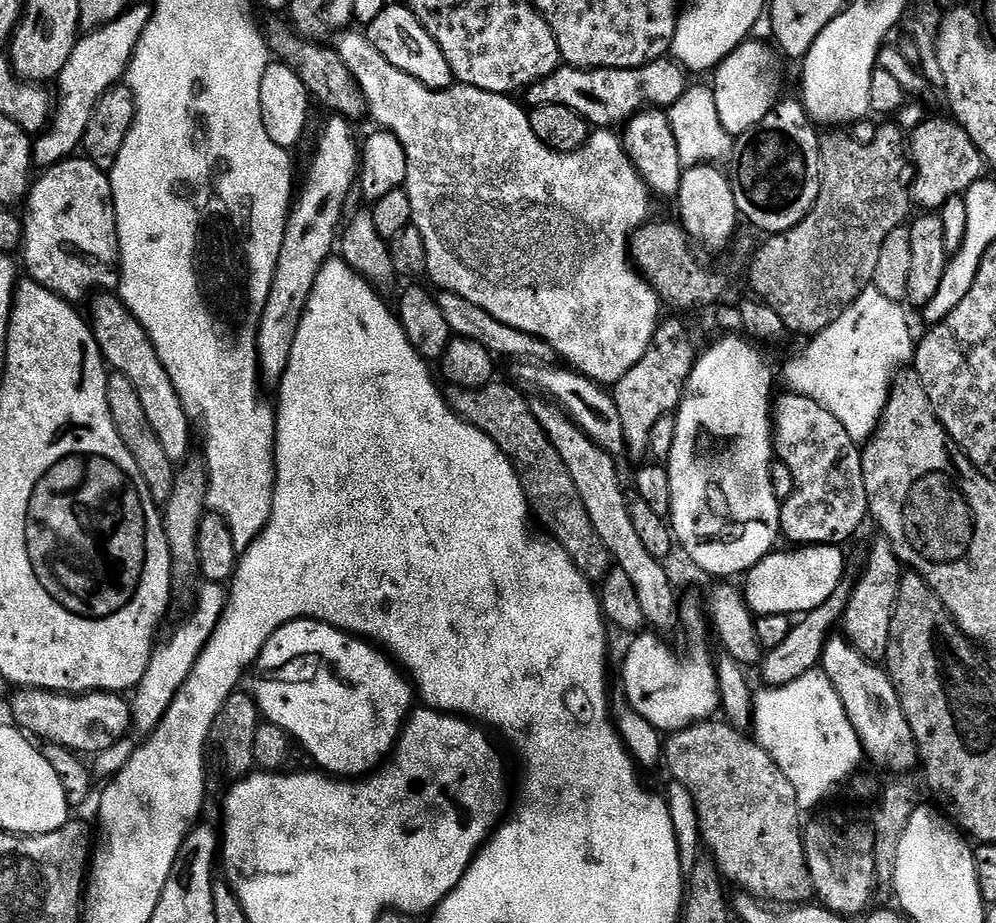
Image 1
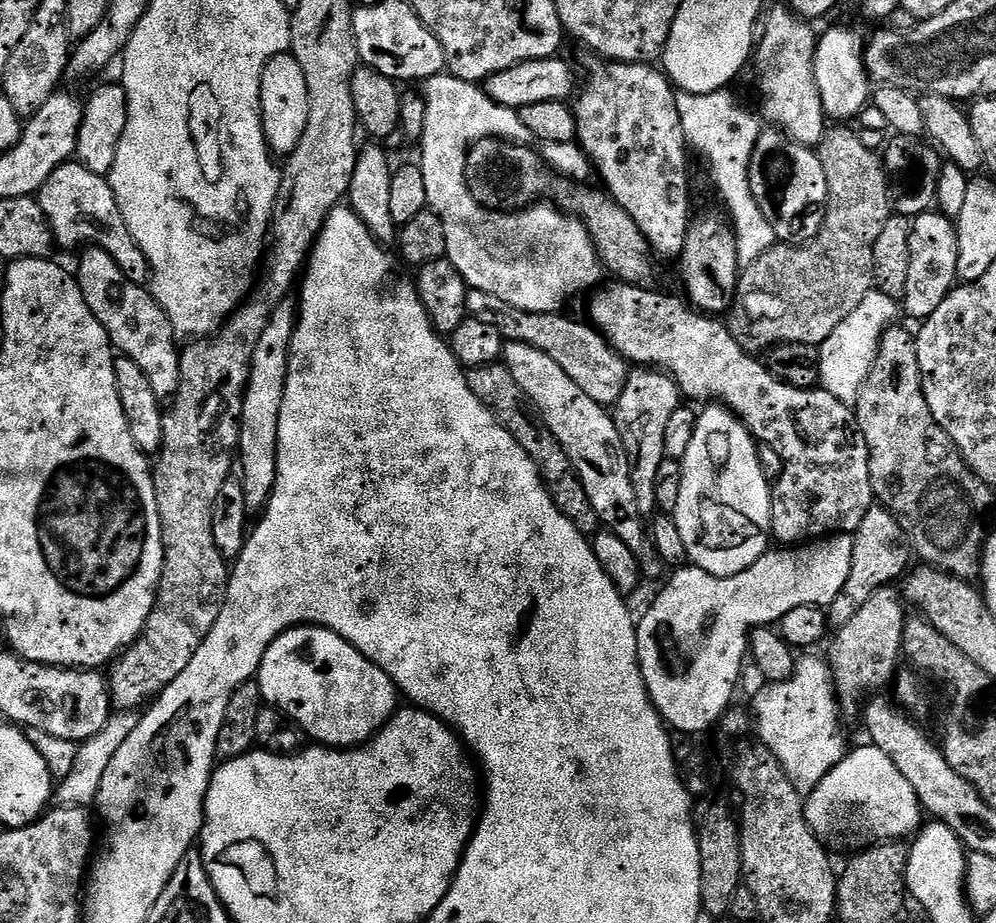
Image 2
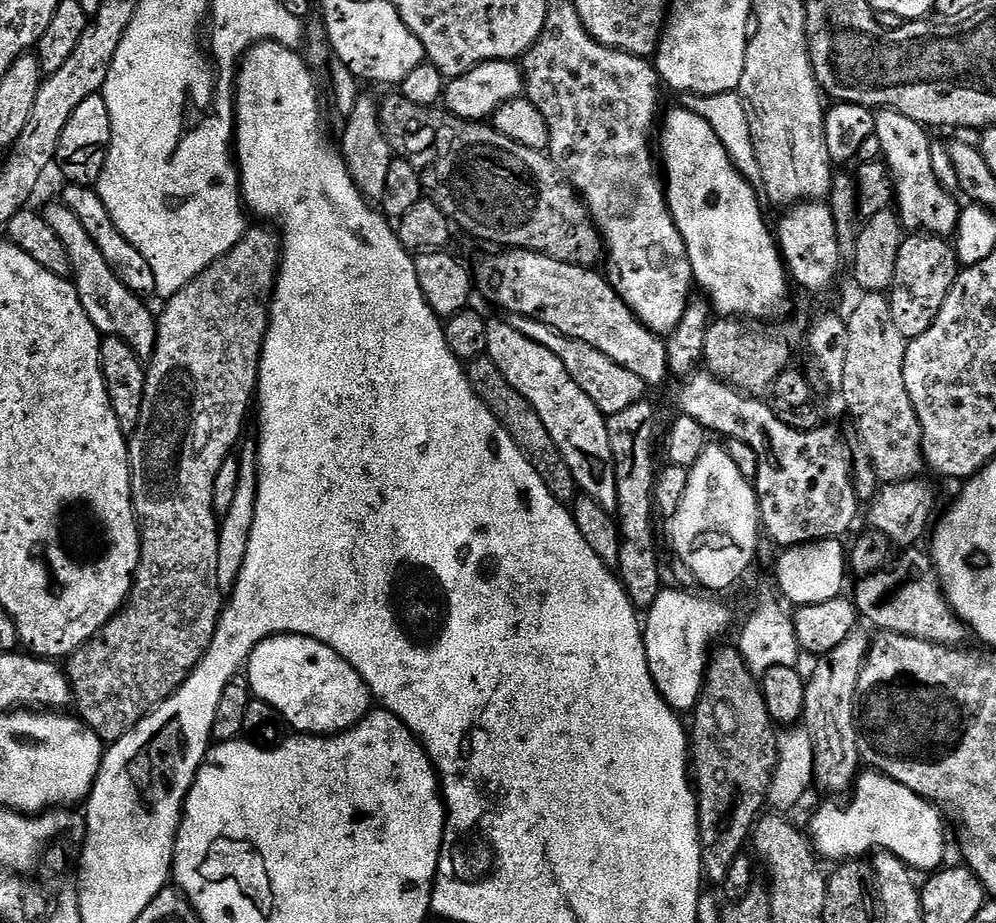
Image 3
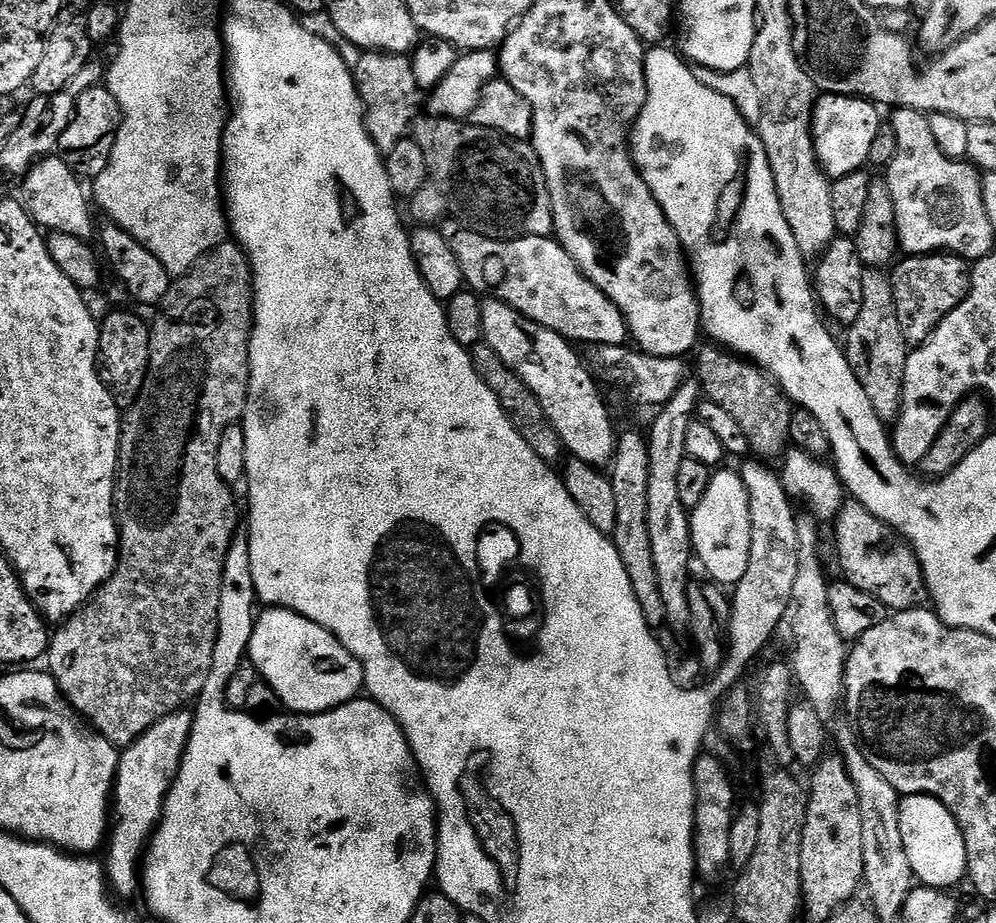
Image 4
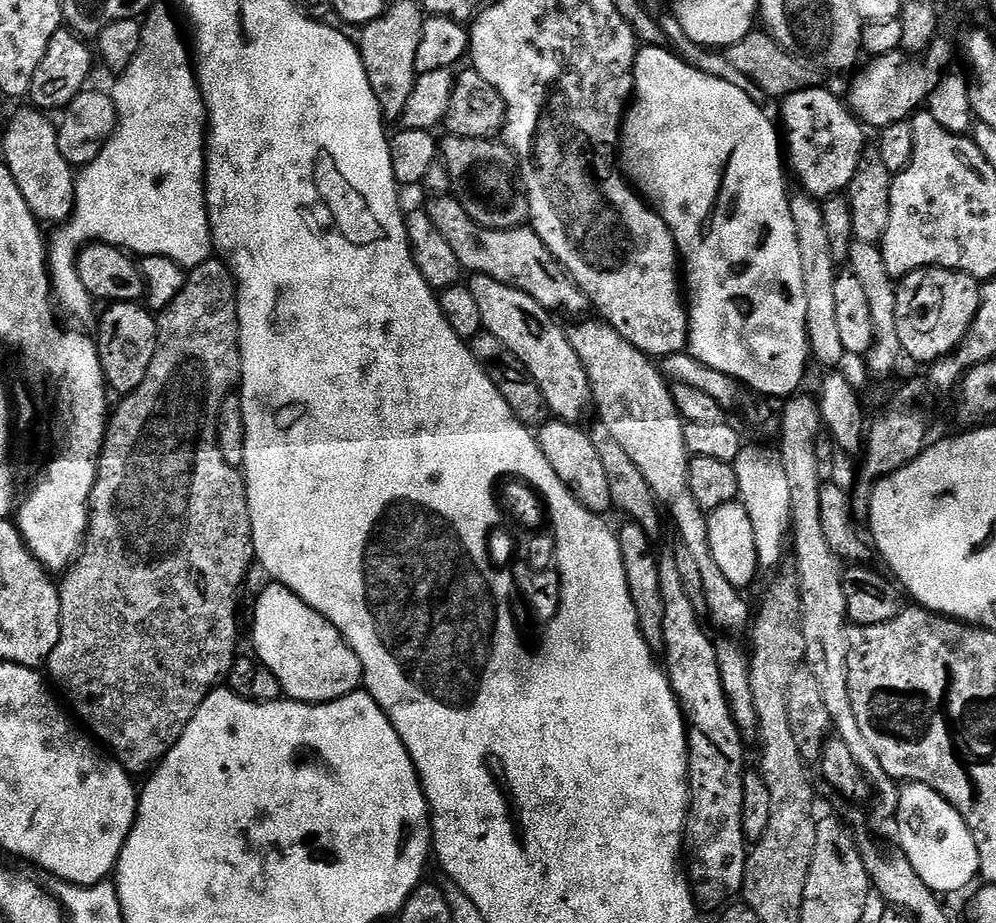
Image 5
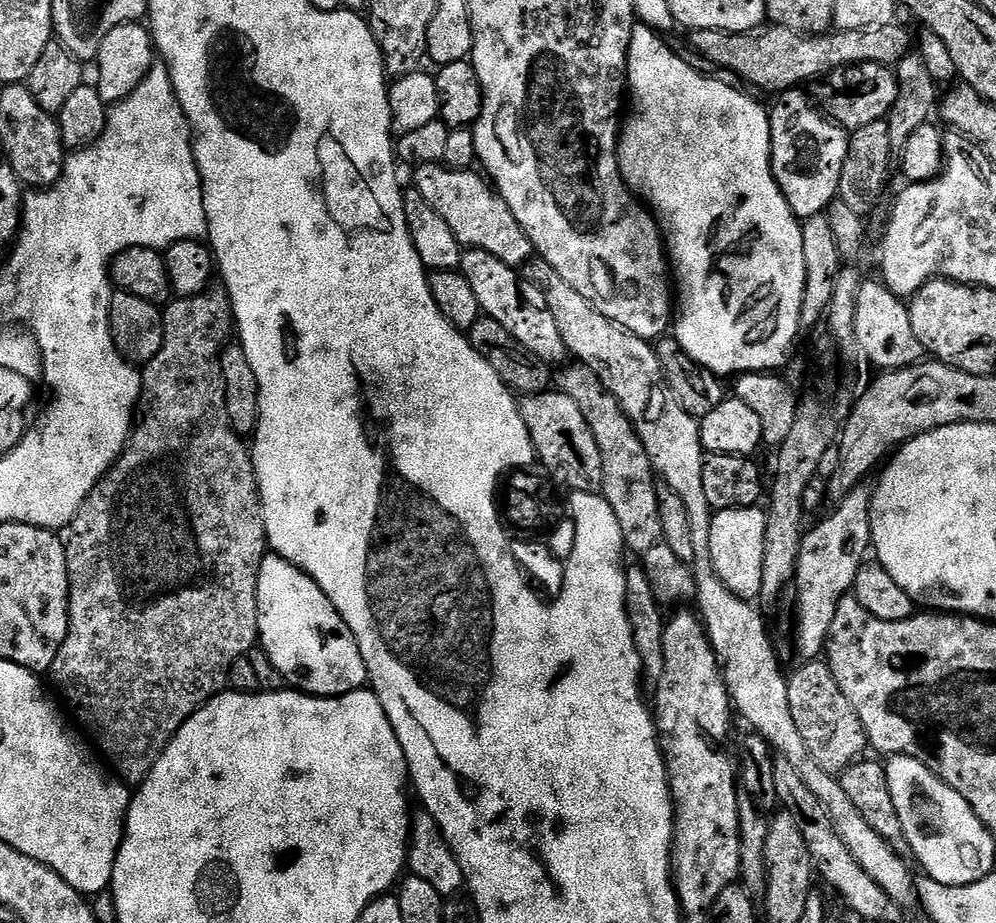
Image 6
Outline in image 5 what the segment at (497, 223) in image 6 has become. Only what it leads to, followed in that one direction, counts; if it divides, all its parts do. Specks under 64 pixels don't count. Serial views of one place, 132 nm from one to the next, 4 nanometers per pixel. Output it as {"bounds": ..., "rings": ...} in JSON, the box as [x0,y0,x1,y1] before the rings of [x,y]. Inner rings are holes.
{"bounds":[426,194,590,317],"rings":[[[449,194],[446,196],[433,196],[427,201],[429,204],[426,204],[426,210],[430,214],[431,220],[434,222],[434,226],[438,226],[438,231],[446,237],[446,243],[450,245],[454,254],[458,254],[458,262],[460,263],[461,269],[467,270],[469,268],[469,273],[475,274],[477,276],[489,276],[494,278],[498,282],[506,282],[506,286],[514,286],[518,290],[522,290],[522,294],[530,294],[530,298],[534,298],[534,302],[538,302],[543,306],[543,308],[549,310],[557,310],[556,308],[561,308],[564,312],[569,312],[570,315],[579,317],[581,314],[579,312],[589,311],[590,305],[588,302],[588,296],[574,283],[572,280],[572,275],[566,271],[565,268],[561,266],[558,261],[554,258],[554,254],[550,254],[550,250],[546,246],[546,242],[542,242],[542,238],[538,238],[538,234],[532,231],[531,227],[521,226],[518,228],[507,228],[506,230],[494,230],[493,228],[484,228],[478,222],[474,222],[474,218],[470,218],[470,214],[466,214],[466,210],[462,207],[459,202],[457,202],[455,195]]]}

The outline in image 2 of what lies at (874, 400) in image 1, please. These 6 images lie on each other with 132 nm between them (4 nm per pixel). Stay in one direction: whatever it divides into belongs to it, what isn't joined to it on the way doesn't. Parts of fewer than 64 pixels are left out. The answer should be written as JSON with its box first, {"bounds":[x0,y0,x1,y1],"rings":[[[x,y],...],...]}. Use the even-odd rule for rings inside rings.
{"bounds":[818,290,898,406],"rings":[[[873,290],[858,302],[858,310],[830,334],[823,344],[819,345],[820,359],[818,361],[818,380],[823,391],[834,394],[849,406],[855,405],[858,394],[874,366],[874,358],[878,354],[878,346],[882,334],[887,328],[893,327],[897,323],[898,304],[893,297],[882,294],[879,290]]]}

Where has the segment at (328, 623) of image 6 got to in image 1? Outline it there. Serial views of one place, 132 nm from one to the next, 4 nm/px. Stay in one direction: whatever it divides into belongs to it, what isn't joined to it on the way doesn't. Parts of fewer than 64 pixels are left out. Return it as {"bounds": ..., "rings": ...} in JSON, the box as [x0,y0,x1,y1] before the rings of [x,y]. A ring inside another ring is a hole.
{"bounds":[251,620,414,778],"rings":[[[292,620],[286,626],[282,626],[266,642],[266,646],[260,651],[254,665],[256,677],[252,680],[251,695],[256,701],[256,707],[260,710],[260,715],[265,721],[274,726],[282,726],[297,745],[300,744],[308,751],[308,756],[313,760],[315,767],[319,771],[337,778],[363,778],[379,769],[391,757],[396,742],[400,738],[400,733],[404,730],[404,725],[413,711],[412,696],[414,700],[414,688],[409,677],[377,645],[347,632],[342,632],[338,628],[332,628],[328,624],[323,624],[321,620]]]}

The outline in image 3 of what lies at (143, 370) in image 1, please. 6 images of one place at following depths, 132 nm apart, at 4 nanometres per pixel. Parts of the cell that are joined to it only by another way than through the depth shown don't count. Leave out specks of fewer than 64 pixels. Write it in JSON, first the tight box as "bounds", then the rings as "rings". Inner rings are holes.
{"bounds":[43,202,158,358],"rings":[[[57,202],[49,208],[45,207],[43,214],[68,248],[71,271],[76,271],[74,283],[82,298],[82,306],[94,326],[104,336],[118,336],[127,341],[141,358],[151,357],[156,351],[158,316],[144,305],[145,297],[141,293],[132,292],[114,271],[112,263],[104,257],[103,250],[94,242],[94,238],[72,208],[63,202]]]}

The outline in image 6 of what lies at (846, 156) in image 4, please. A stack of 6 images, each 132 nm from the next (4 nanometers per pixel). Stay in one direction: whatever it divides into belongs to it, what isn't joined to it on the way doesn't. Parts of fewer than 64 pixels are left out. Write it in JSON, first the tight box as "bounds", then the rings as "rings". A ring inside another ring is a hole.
{"bounds":[768,90,849,220],"rings":[[[793,90],[779,93],[775,97],[776,105],[771,105],[768,121],[770,122],[770,146],[772,147],[772,173],[797,220],[809,220],[819,212],[827,213],[832,201],[840,194],[842,167],[845,166],[848,153],[849,133],[839,124],[828,119],[811,99],[803,96],[803,91]]]}

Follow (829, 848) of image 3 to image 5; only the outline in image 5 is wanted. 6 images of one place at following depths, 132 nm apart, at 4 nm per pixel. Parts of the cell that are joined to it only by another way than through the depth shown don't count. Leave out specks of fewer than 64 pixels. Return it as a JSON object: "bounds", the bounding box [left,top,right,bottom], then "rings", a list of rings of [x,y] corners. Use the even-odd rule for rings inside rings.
{"bounds":[894,783,980,894],"rings":[[[905,783],[900,789],[894,829],[900,835],[899,851],[907,856],[918,878],[937,894],[960,892],[972,879],[980,876],[978,846],[958,810],[930,786]]]}

